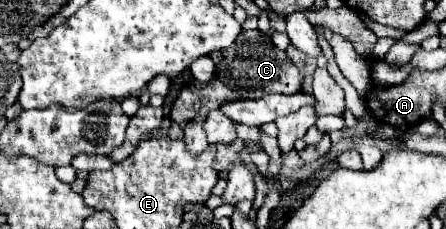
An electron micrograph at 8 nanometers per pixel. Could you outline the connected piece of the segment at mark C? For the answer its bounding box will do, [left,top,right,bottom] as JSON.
[171,31,303,123]

